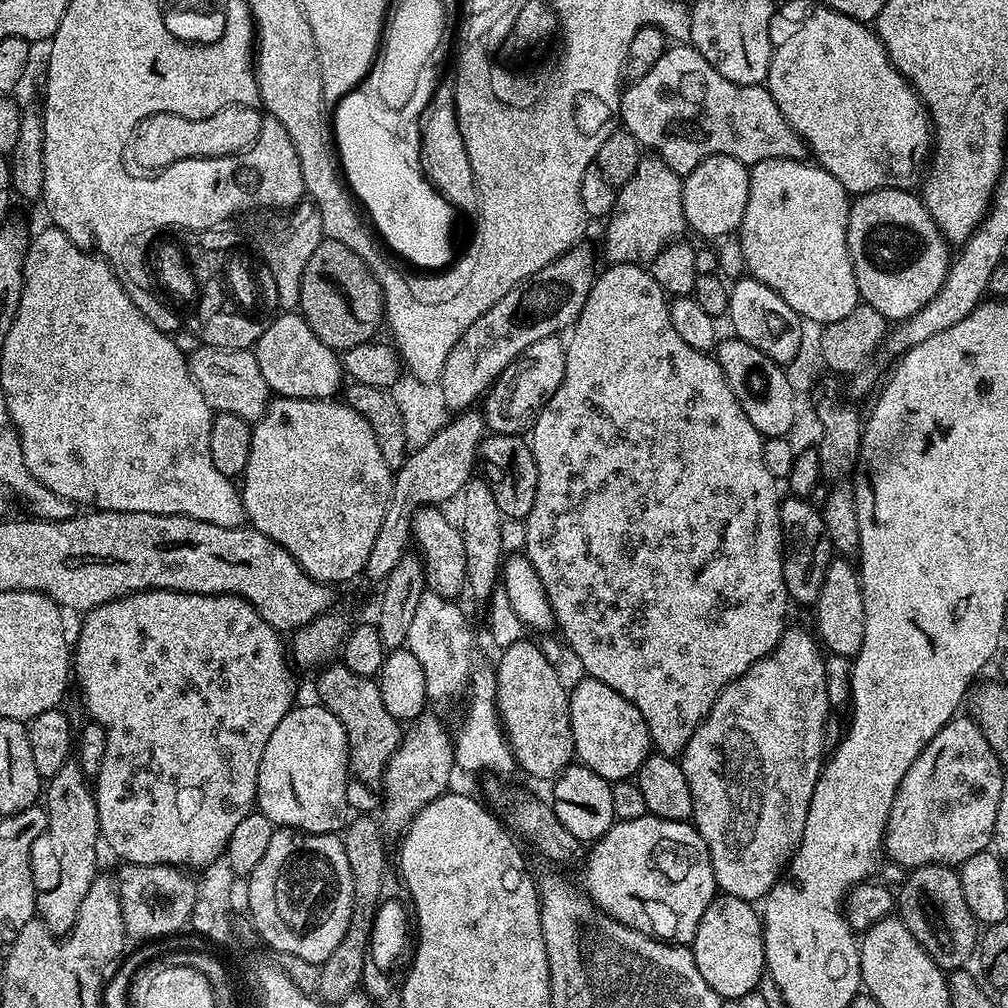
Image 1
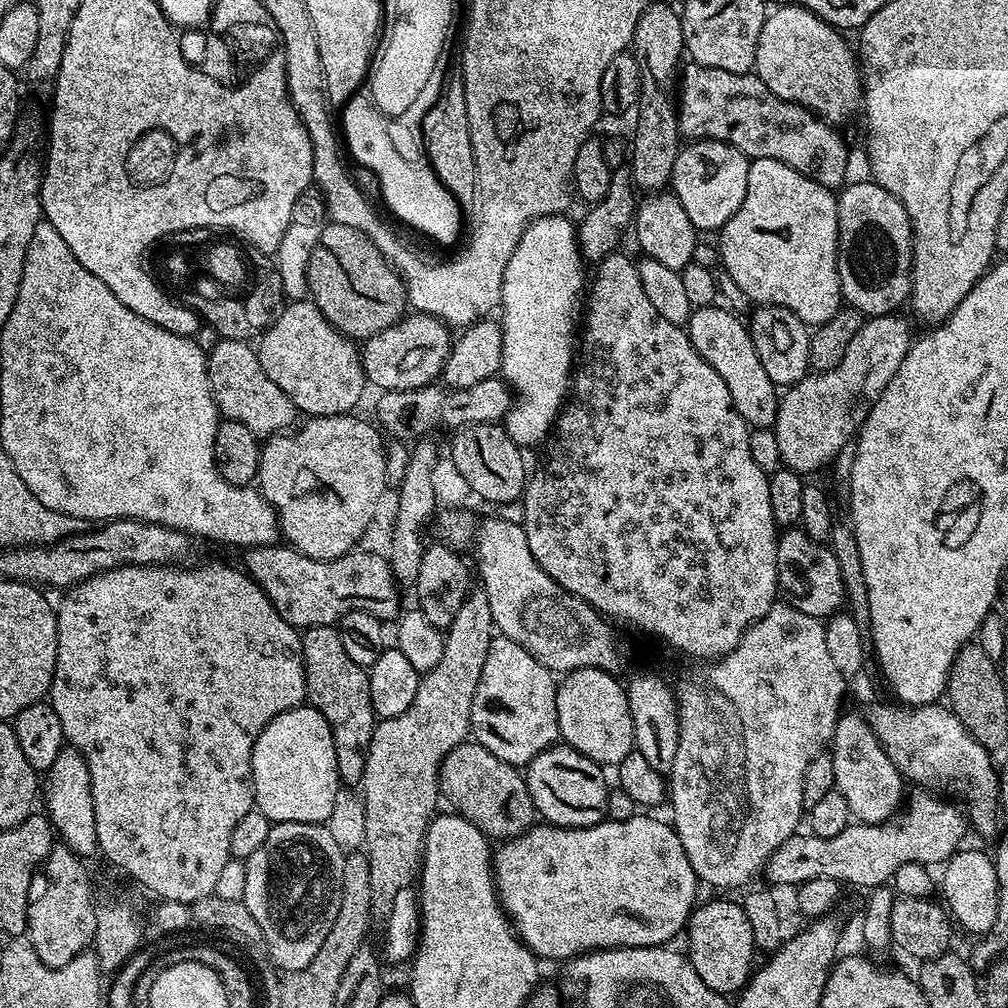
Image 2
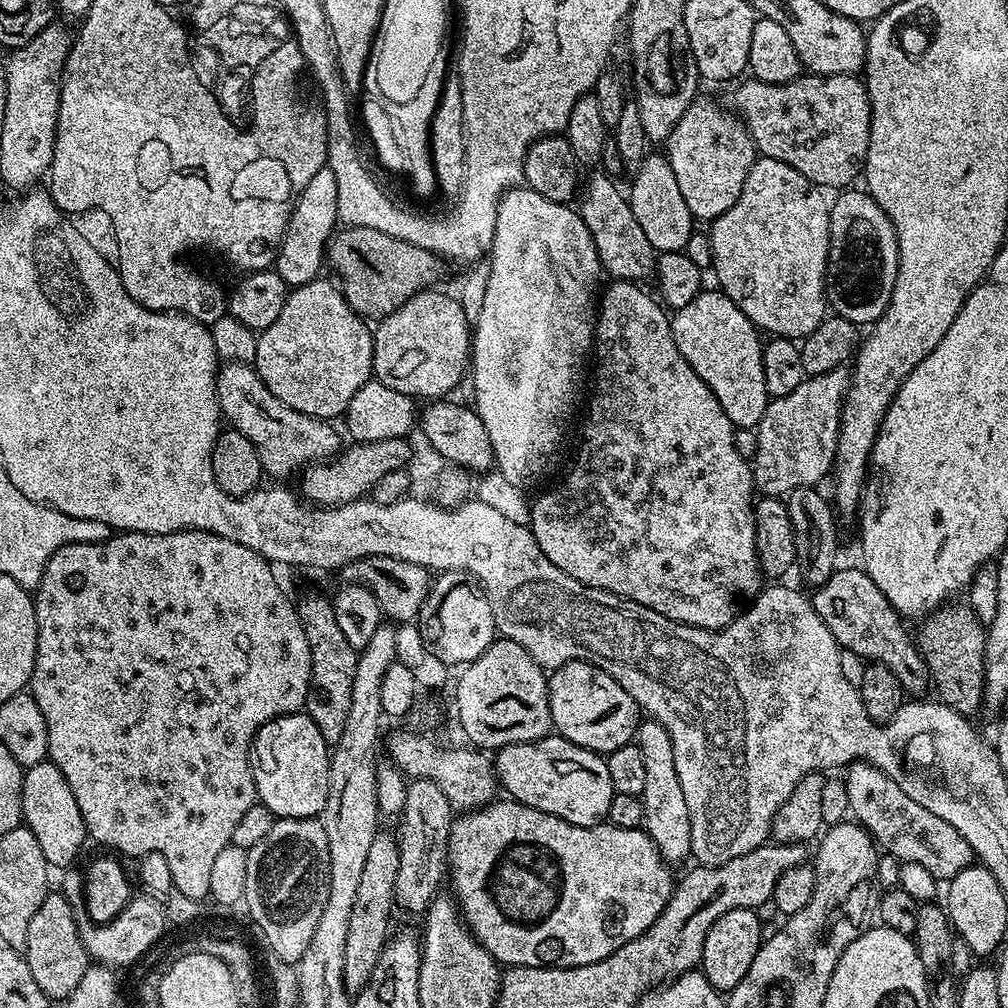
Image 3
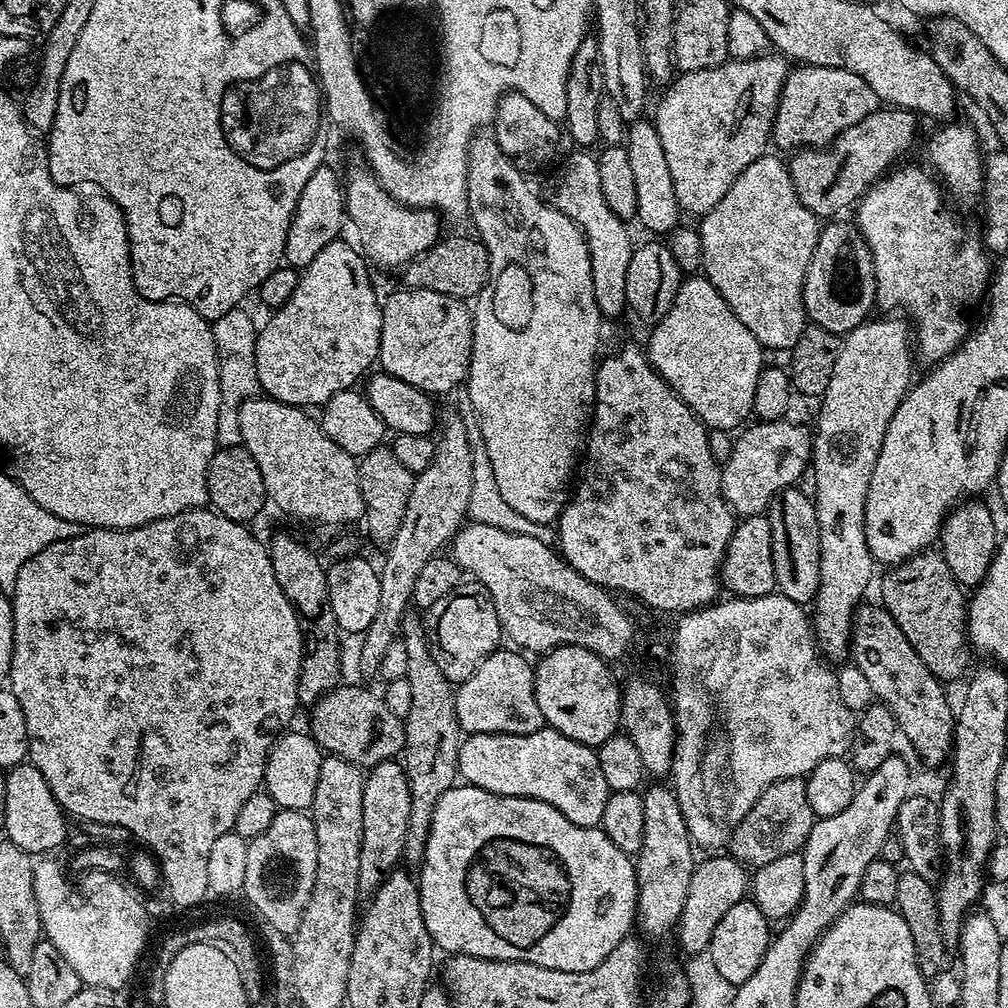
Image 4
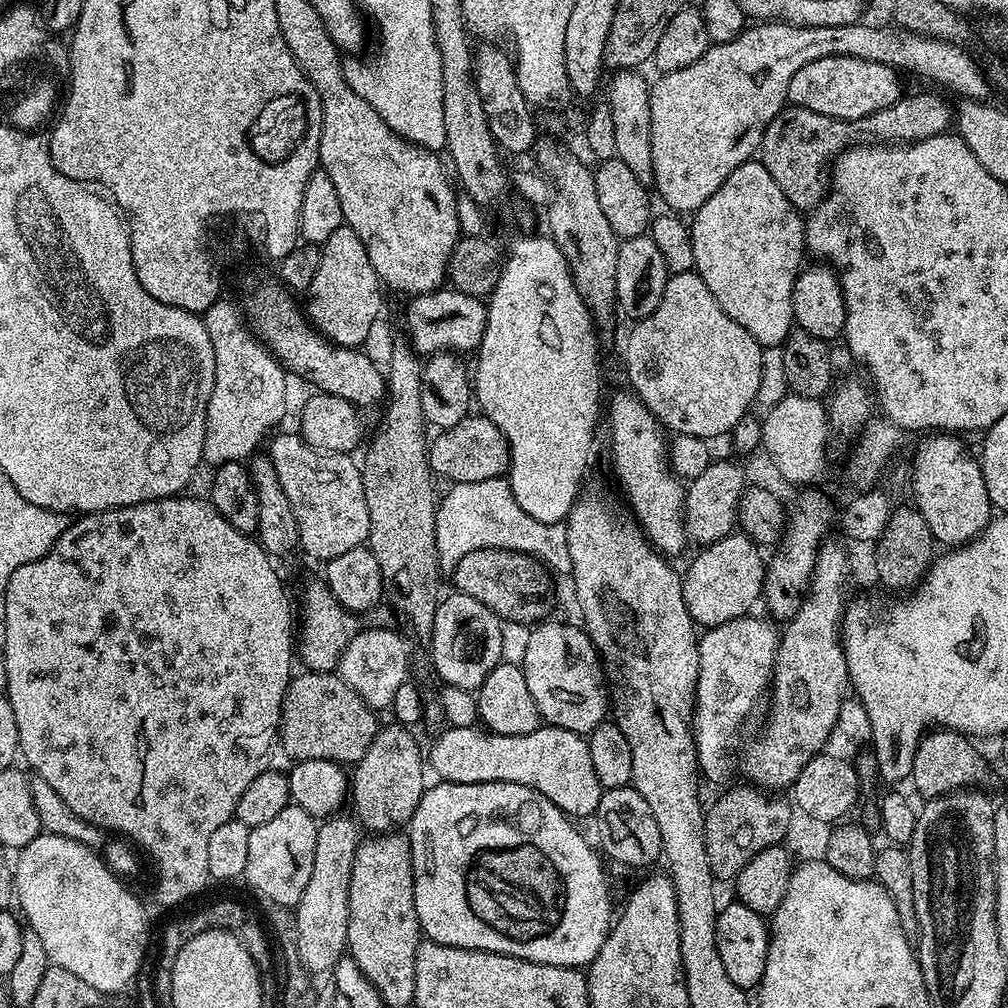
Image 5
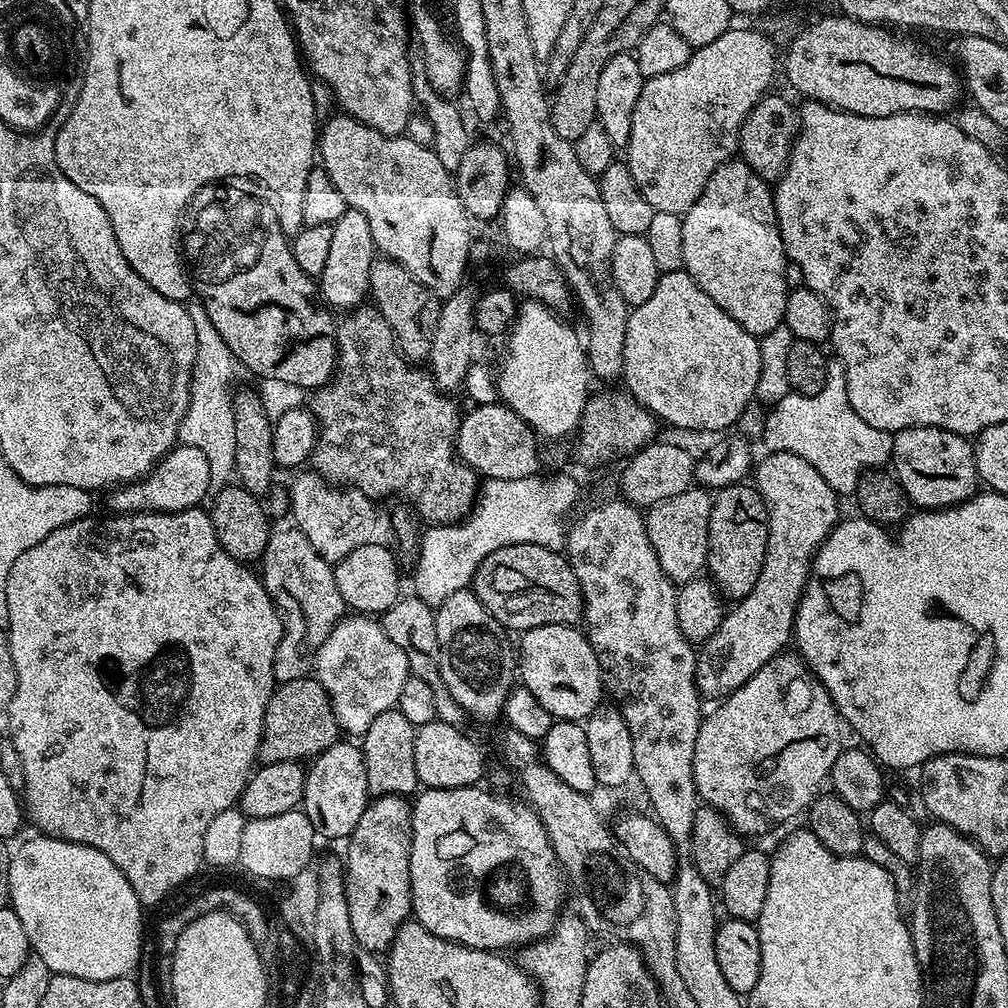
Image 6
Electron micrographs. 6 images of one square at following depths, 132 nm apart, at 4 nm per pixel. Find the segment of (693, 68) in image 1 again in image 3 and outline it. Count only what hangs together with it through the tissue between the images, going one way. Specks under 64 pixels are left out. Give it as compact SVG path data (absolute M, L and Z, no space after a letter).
M801 74L785 84L764 84L755 78L744 78L736 86L732 92L731 107L744 121L744 127L748 129L749 136L756 143L756 150L760 156L769 156L786 162L786 166L794 166L798 174L802 174L810 183L824 190L843 189L851 185L848 183L855 176L857 179L861 175L862 165L868 153L872 107L868 101L868 92L864 89L864 81L859 75Z

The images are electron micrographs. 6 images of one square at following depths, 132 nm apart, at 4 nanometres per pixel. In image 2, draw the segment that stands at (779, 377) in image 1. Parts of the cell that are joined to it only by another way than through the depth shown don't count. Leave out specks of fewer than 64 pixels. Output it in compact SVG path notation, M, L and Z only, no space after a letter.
M721 306L698 308L688 319L686 331L694 350L718 370L722 382L730 389L730 398L742 414L742 418L755 428L772 428L776 422L780 396L778 386L770 382L766 369L762 366L762 358L758 358L758 350L752 341L752 334L747 323L744 324L732 312L727 312Z

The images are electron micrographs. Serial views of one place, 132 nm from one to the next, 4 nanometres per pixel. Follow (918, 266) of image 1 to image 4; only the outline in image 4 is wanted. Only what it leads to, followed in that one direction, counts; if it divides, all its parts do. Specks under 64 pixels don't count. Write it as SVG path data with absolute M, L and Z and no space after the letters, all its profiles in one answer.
M836 218L820 229L804 279L804 313L822 330L847 334L873 315L876 308L874 262L864 236L855 223Z

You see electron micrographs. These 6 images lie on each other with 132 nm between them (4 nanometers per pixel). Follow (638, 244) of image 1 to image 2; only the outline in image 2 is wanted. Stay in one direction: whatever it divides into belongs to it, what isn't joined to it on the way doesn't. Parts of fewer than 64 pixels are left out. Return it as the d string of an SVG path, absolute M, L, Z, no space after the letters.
M649 3L632 35L631 47L640 60L642 90L636 116L636 133L630 136L630 167L637 189L652 194L671 181L674 162L682 147L678 119L678 77L682 72L680 59L686 49L680 13L668 4Z

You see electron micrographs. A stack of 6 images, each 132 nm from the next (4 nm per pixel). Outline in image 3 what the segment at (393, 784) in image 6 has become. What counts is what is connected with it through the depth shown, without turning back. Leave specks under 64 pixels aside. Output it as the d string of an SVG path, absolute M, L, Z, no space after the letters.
M385 830L377 831L370 851L366 853L366 866L362 869L362 882L358 886L358 898L350 914L350 930L346 934L346 951L344 951L342 976L344 985L350 994L363 990L378 966L378 958L385 944L390 939L388 923L396 908L396 891L394 881L398 879L398 840Z

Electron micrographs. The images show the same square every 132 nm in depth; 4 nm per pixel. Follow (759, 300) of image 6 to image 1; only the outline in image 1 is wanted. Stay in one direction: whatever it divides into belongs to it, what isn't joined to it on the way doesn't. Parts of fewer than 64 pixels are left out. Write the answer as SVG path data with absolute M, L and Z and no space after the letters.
M760 160L751 165L748 177L750 198L738 229L747 275L770 286L770 290L774 290L800 317L812 318L822 325L846 318L846 314L861 303L848 253L850 193L834 174L815 162L804 160Z

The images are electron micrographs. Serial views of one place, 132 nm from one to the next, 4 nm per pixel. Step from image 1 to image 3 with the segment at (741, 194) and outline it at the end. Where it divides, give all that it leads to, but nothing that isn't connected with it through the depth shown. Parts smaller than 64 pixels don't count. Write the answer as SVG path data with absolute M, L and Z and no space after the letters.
M693 100L682 118L678 118L678 124L674 126L666 141L666 155L674 170L674 178L678 178L678 190L682 190L682 198L686 198L686 206L690 206L690 214L697 221L717 220L719 216L726 214L726 210L730 210L730 206L734 206L734 202L738 202L738 194L742 194L746 174L750 174L750 166L758 158L756 143L744 127L744 121L735 111L725 108L712 100Z

